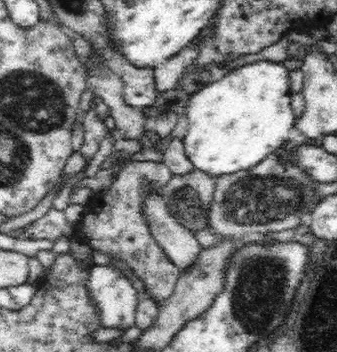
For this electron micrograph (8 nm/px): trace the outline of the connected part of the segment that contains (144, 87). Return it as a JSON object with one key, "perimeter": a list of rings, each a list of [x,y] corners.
{"perimeter":[[[124,58],[123,64],[123,99],[132,108],[150,106],[156,98],[153,72],[154,70],[135,68]]]}

